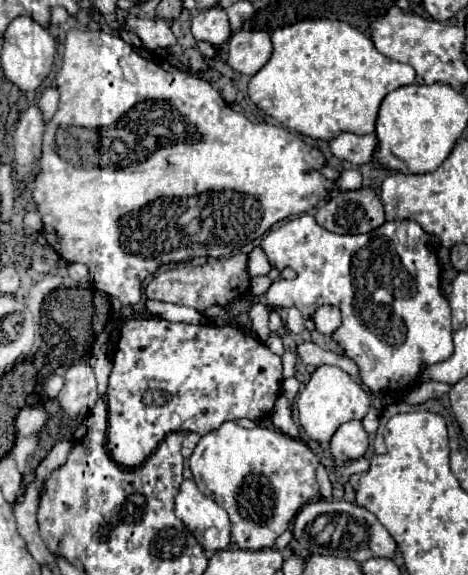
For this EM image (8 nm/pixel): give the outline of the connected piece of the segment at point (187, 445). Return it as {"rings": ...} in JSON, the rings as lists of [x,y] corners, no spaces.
{"rings":[[[194,432],[186,434],[186,438],[184,438],[184,442],[182,442],[182,456],[184,456],[184,460],[188,460],[188,458],[190,458],[192,450],[194,450],[194,448],[196,448],[196,444],[198,444],[198,440],[200,440],[200,436],[198,436],[198,434],[194,434]]]}

